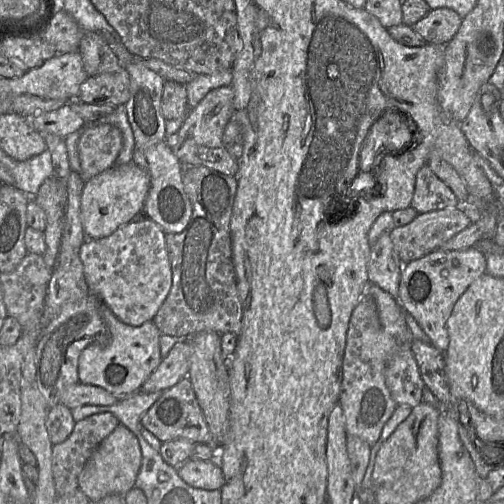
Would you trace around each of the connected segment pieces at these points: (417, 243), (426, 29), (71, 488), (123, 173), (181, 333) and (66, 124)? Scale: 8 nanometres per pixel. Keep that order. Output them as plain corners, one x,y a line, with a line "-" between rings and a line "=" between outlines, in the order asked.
446,207
418,215
408,224
390,229
390,238
402,263
406,264
439,249
473,223
457,207
=
450,8
431,9
412,27
426,42
446,45
456,34
462,18
=
110,412
90,415
76,422
70,436
52,448
52,475
57,497
73,493
78,488
79,475
97,446
121,424
=
134,162
118,164
86,181
81,196
81,221
86,239
107,237
144,211
150,189
148,172
=
193,165
185,167
183,184
193,213
188,226
180,233
166,233
166,248
172,271
171,290
153,318
162,334
189,338
202,331
219,334
233,332
239,336
242,327
242,303
238,296
237,278
232,257
230,221
237,191
236,176
229,176
214,169
=
65,104
51,112
34,114
27,118
41,135
42,133
52,133
64,139
87,124
70,104

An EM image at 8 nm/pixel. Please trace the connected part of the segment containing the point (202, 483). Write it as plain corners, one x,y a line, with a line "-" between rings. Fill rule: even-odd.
189,459
178,467
178,474
193,488
220,490
224,484
222,468
210,460

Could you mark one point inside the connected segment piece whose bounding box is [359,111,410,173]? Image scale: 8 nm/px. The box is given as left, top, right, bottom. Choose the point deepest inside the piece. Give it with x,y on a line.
389,133

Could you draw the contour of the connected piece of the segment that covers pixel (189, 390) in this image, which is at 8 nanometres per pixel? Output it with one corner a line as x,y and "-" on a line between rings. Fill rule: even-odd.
187,376
162,393
154,405
143,415
141,423
162,443
176,439
187,439
194,443
210,443
212,446
217,446
212,443
209,427
198,403
192,383

